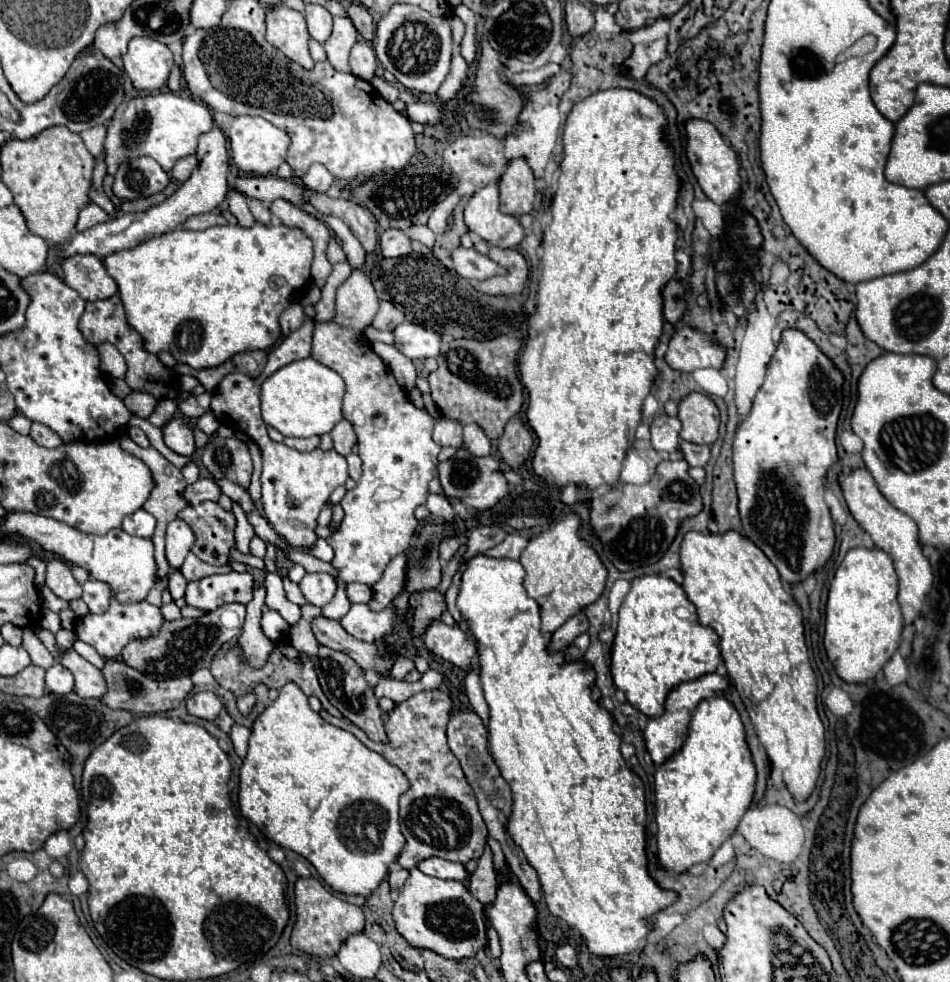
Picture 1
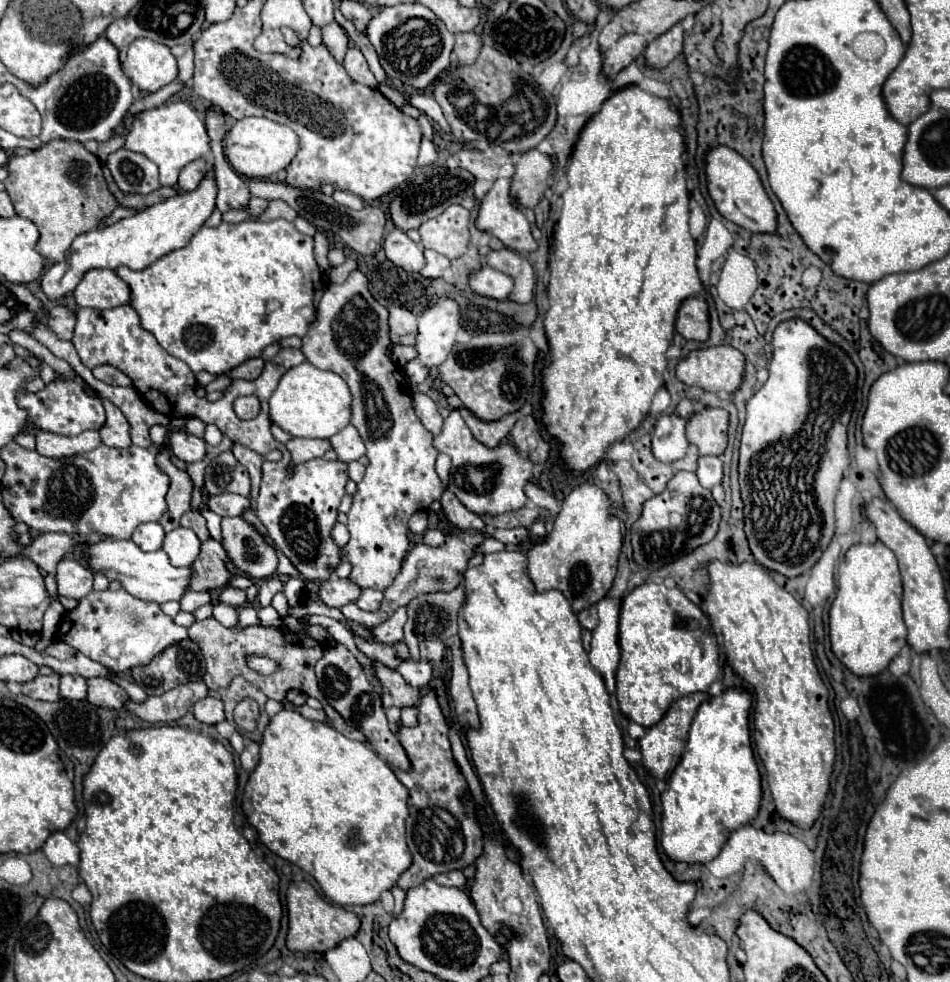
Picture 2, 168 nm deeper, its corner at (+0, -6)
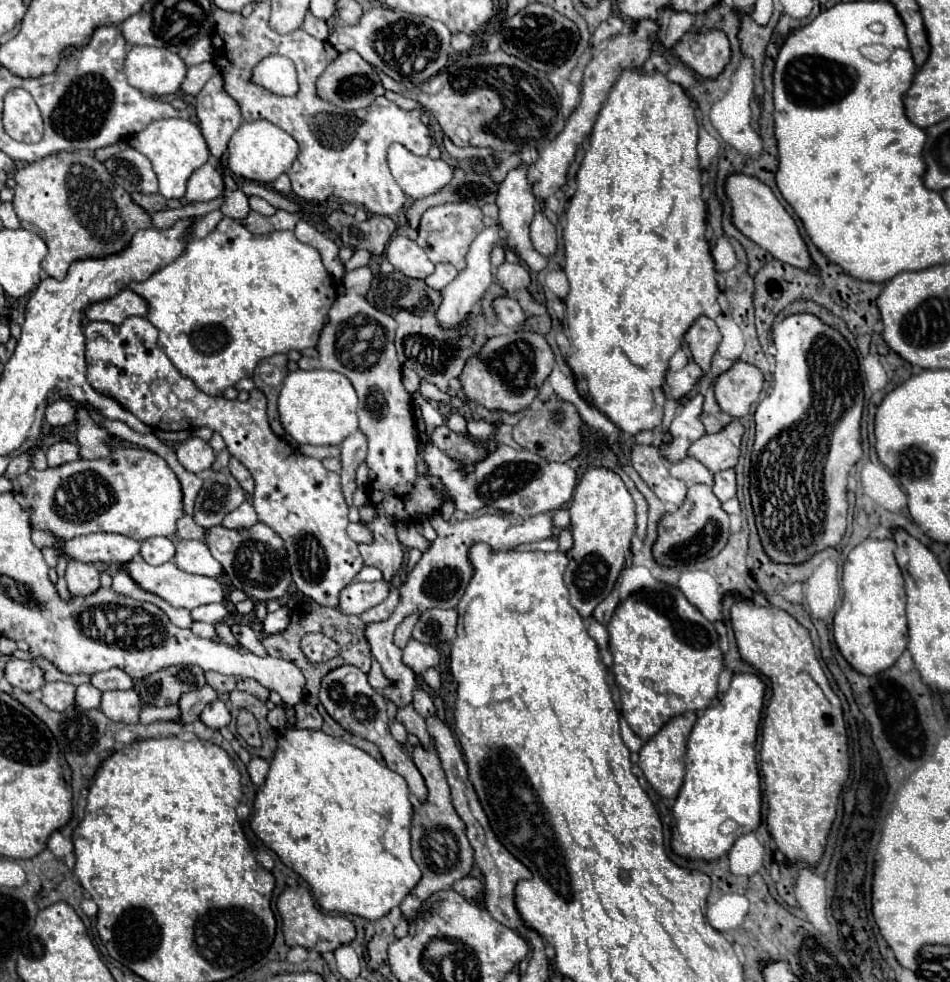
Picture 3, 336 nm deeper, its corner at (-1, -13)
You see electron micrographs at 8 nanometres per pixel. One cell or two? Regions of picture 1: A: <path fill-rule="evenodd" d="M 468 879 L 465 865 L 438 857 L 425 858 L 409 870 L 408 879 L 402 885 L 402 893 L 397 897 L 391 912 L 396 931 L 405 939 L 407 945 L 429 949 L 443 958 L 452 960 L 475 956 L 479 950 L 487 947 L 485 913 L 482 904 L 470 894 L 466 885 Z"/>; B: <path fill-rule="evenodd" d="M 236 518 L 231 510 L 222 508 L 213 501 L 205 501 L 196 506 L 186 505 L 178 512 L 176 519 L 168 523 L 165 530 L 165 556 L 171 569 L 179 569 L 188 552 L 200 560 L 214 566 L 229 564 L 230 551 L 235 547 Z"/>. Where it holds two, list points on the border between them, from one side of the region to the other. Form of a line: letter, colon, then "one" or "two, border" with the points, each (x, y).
A: two, border (415, 867), (424, 873), (442, 879), (458, 879), (465, 882)
B: two, border (176, 517), (181, 519), (193, 534), (194, 540), (190, 547), (191, 550)

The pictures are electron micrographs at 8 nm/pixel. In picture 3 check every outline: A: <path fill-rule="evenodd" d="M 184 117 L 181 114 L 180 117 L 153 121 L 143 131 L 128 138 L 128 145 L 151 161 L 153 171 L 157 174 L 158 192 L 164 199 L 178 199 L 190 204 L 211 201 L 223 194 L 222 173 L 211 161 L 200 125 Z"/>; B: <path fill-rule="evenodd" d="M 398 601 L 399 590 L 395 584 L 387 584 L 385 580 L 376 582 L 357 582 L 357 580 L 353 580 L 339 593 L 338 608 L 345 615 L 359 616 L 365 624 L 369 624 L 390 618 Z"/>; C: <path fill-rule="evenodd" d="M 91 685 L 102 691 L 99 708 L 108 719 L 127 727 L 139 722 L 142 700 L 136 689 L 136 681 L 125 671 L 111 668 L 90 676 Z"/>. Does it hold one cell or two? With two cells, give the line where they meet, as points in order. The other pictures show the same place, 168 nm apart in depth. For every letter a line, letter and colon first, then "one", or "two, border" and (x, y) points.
A: two, border (210, 161), (199, 166), (188, 177), (185, 183), (183, 199)
B: two, border (391, 585), (388, 594), (380, 602), (358, 615)
C: two, border (135, 689), (112, 689), (102, 692)

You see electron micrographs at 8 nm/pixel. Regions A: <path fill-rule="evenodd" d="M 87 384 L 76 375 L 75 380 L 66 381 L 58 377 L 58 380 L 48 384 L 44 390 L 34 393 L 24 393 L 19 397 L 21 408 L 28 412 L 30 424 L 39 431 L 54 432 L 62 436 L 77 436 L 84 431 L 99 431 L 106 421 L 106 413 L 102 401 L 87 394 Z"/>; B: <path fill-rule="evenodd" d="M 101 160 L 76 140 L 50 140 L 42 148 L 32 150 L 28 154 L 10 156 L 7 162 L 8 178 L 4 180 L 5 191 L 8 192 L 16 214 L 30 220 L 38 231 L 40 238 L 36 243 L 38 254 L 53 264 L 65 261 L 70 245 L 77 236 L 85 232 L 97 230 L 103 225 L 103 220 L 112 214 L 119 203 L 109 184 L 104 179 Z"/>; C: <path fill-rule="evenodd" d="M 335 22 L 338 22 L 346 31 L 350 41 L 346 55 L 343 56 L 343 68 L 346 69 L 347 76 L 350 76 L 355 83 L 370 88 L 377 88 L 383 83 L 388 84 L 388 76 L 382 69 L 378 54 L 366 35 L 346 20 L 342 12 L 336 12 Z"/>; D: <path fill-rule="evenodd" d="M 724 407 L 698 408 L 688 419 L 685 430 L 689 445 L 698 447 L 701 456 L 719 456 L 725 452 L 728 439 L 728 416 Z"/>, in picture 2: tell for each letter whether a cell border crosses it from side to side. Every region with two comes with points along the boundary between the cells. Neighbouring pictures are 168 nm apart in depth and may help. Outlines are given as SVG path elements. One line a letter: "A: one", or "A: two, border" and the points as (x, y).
A: one
B: one
C: two, border (350, 44), (352, 43), (361, 52), (369, 69), (379, 83)
D: one

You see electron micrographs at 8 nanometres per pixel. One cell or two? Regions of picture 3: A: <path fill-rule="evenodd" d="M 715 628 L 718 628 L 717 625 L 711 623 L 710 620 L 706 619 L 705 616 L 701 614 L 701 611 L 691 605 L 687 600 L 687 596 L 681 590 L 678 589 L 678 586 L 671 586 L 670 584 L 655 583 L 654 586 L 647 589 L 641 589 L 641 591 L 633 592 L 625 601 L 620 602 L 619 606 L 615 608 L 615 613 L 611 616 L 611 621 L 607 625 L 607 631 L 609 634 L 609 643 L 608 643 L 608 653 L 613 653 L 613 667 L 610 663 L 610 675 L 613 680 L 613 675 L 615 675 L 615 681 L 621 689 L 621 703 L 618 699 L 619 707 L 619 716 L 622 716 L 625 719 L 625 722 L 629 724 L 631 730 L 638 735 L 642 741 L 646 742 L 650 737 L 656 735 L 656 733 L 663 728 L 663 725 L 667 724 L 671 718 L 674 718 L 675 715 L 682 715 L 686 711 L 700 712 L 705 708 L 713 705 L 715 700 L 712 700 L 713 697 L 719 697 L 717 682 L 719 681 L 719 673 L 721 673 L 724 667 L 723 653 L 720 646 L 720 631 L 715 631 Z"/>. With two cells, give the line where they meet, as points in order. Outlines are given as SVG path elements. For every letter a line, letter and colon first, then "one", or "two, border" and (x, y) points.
A: one

